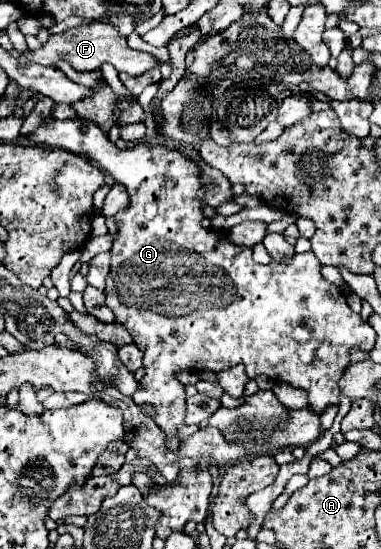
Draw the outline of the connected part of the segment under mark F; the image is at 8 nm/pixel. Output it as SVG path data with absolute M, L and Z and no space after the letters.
M92 22L92 24L84 24L80 28L72 28L66 34L54 34L54 36L50 36L50 40L42 48L38 48L38 50L26 50L18 58L18 64L20 66L30 66L30 64L56 66L58 60L66 60L76 72L94 72L94 70L100 70L100 66L104 62L108 62L118 72L126 72L130 76L140 76L142 72L150 70L158 62L152 54L130 50L128 44L126 44L126 38L122 38L110 24Z

